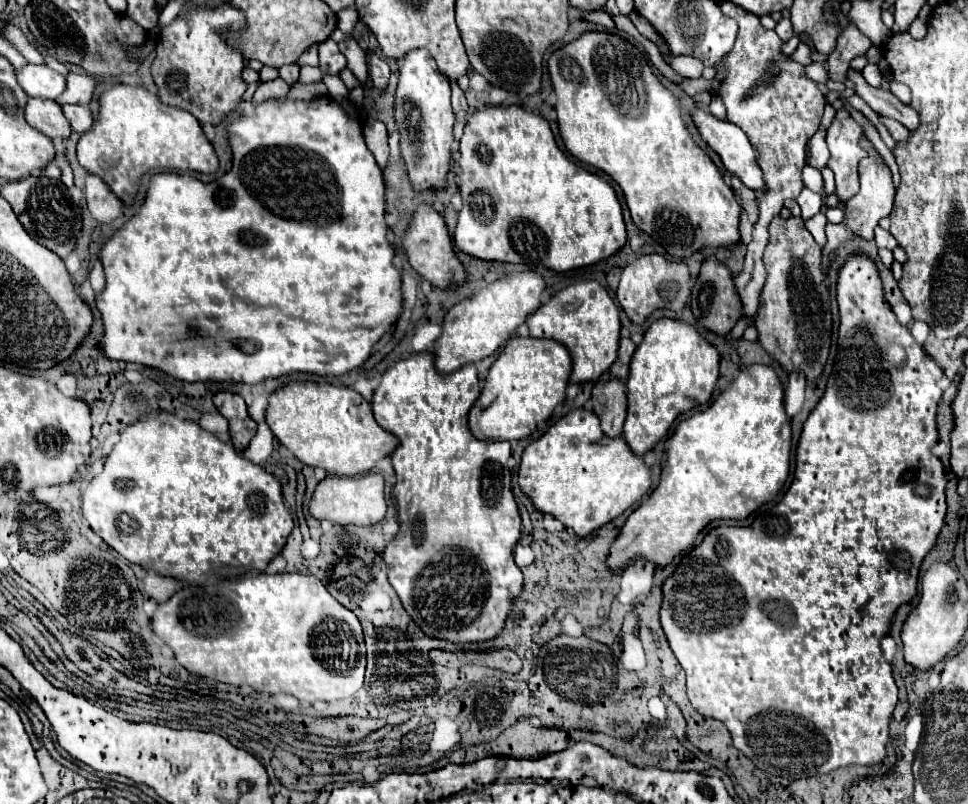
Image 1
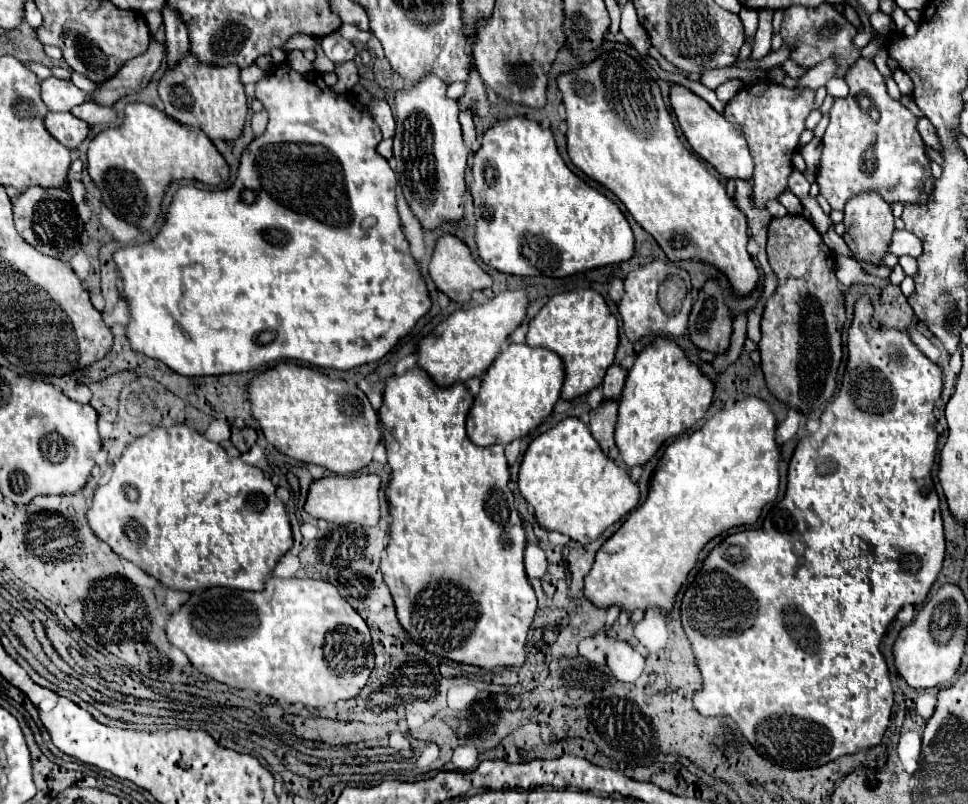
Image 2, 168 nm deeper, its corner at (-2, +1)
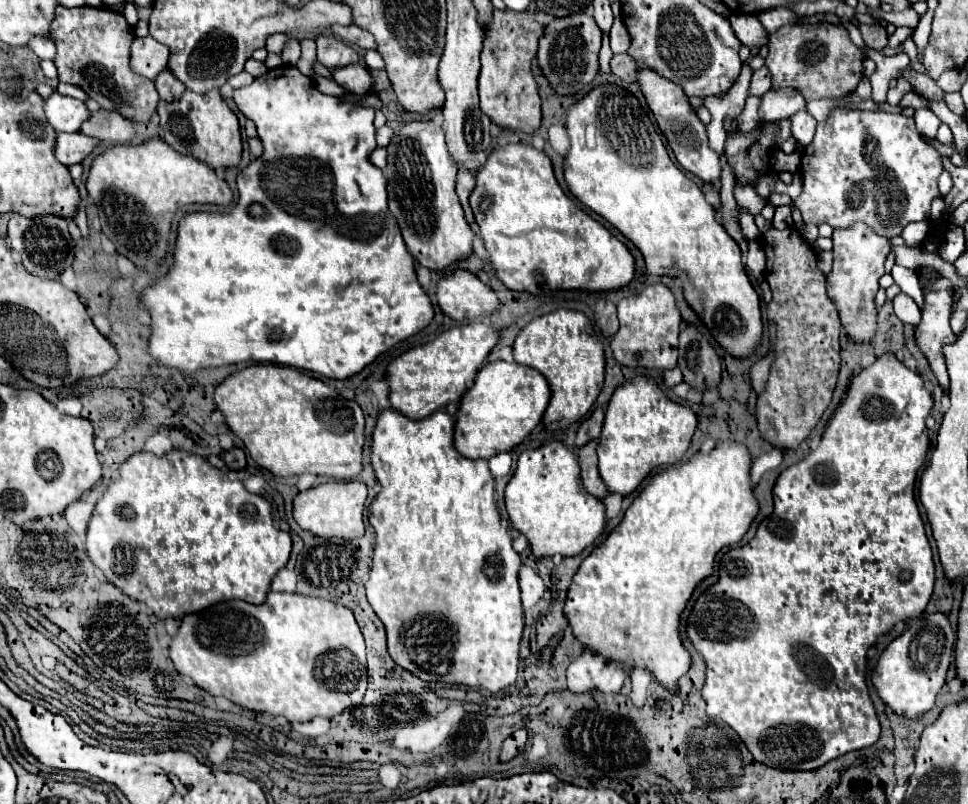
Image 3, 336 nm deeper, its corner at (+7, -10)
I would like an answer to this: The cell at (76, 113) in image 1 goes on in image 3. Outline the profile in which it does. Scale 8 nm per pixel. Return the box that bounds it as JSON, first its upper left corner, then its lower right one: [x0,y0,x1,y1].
[81,109,137,145]

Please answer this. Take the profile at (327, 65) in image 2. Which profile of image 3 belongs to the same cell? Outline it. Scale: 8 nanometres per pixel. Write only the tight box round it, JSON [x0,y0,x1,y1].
[297,39,316,75]

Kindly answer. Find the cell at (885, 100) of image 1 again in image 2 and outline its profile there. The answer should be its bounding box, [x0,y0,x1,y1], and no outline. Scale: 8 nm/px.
[916,116,940,150]

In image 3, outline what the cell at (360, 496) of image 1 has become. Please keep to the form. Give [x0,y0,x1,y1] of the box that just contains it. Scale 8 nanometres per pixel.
[293,481,367,539]

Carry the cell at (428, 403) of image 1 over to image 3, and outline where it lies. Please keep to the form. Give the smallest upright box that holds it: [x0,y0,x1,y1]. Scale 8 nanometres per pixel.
[365,409,523,693]

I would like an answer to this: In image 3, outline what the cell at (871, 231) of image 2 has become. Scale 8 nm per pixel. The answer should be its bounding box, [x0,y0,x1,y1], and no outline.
[827,223,891,343]

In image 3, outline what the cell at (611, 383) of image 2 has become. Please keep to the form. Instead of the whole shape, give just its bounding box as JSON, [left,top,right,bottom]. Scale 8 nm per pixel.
[575,407,605,449]

